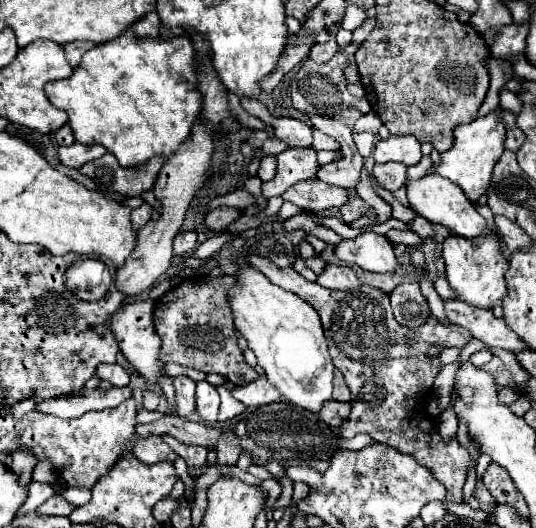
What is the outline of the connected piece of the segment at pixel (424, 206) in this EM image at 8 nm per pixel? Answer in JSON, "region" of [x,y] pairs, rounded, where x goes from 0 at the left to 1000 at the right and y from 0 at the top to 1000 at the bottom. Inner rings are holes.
{"region":[[[797,330],[785,341],[774,341],[774,345],[759,348],[759,375],[763,375],[763,390],[782,409],[797,413],[808,424],[823,424],[823,428],[838,432],[838,439],[849,443],[849,447],[890,451],[890,447],[909,443],[905,413],[890,402],[886,386],[868,375],[864,360],[853,348],[845,348],[841,341],[830,341],[830,337],[815,333],[815,330]]]}

